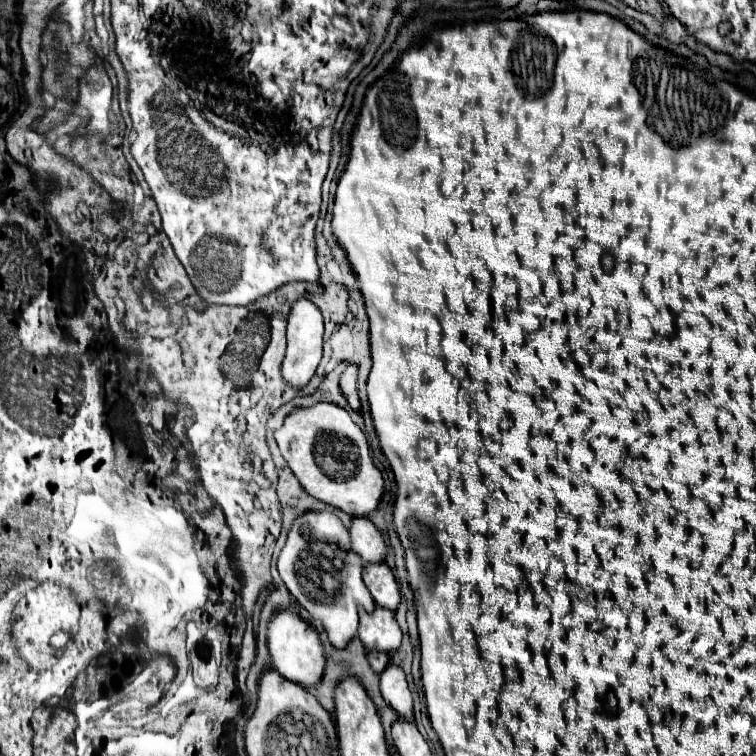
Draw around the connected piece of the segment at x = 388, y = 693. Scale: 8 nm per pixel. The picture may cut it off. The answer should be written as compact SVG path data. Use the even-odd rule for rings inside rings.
M387 665L381 677L381 695L399 713L401 721L413 721L413 695L409 691L405 673L397 665Z

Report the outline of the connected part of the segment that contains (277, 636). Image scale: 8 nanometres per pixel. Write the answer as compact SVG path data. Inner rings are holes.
M289 611L275 613L275 617L269 623L267 645L269 645L273 667L279 671L281 677L287 677L287 681L293 681L301 687L313 687L315 683L321 681L323 669L325 669L325 651L317 631L309 623L305 623L301 617Z

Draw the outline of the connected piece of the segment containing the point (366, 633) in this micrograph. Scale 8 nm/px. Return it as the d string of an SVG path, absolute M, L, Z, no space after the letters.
M375 607L373 613L361 613L357 635L367 651L393 653L401 645L401 629L395 621L395 613L383 607Z

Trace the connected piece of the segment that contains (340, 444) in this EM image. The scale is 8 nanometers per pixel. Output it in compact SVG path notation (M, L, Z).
M317 403L313 407L295 409L285 419L283 427L279 431L275 431L275 439L281 449L283 459L289 463L291 471L295 473L295 477L299 479L299 483L311 497L315 497L327 505L333 505L351 517L365 517L377 509L377 505L385 493L383 477L369 455L369 445L367 445L365 433L359 429L359 425L351 419L351 415L345 409L341 409L335 403Z

